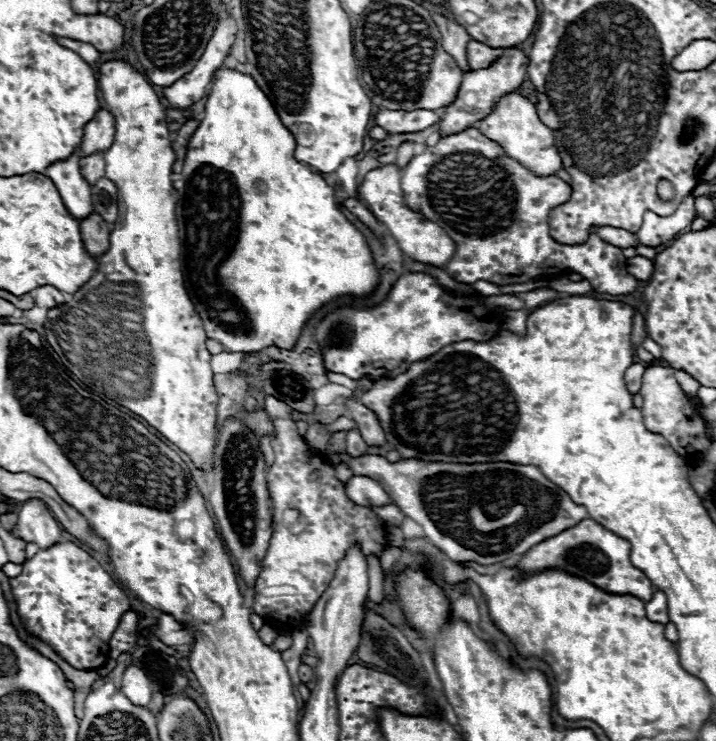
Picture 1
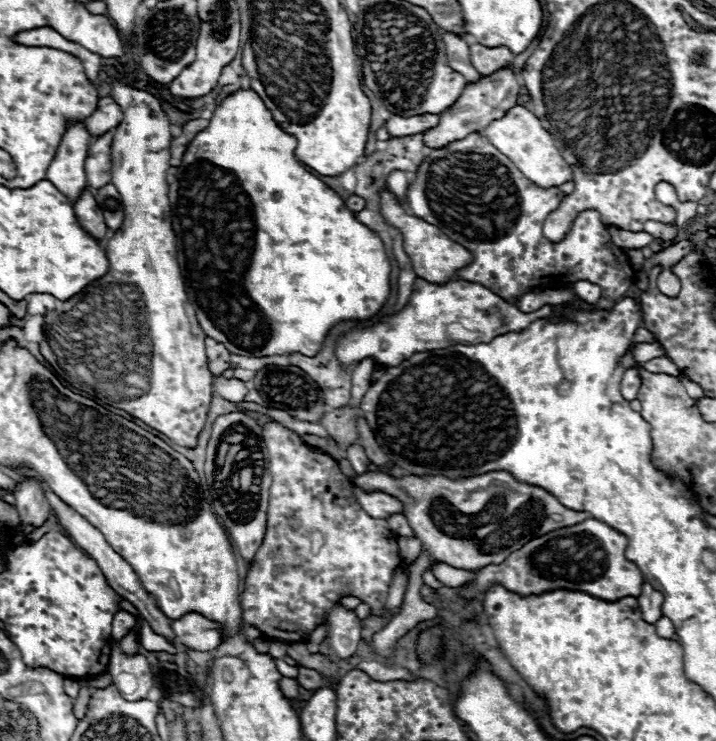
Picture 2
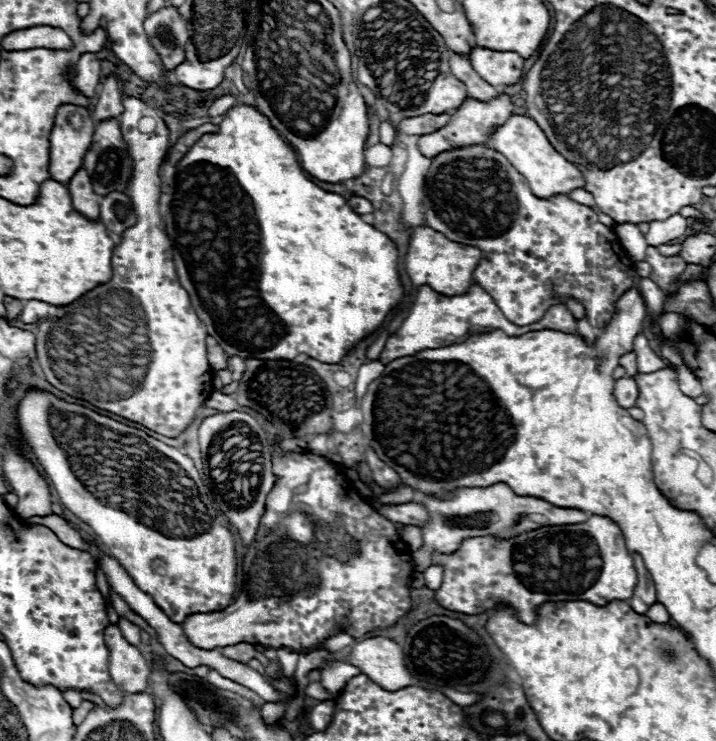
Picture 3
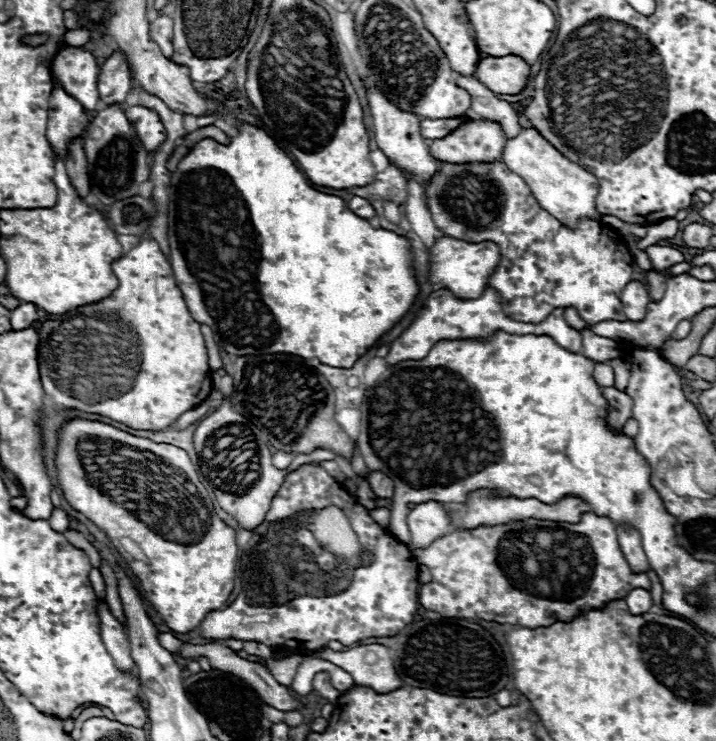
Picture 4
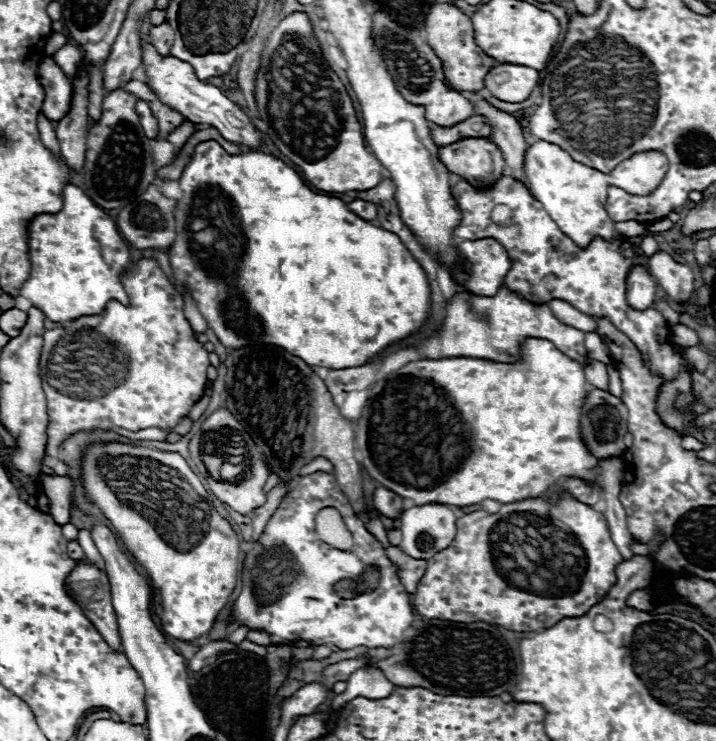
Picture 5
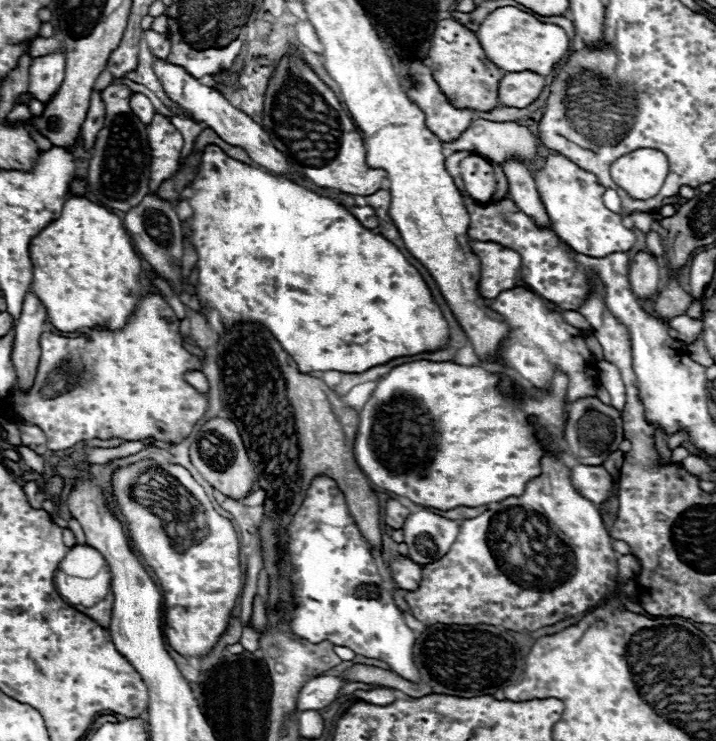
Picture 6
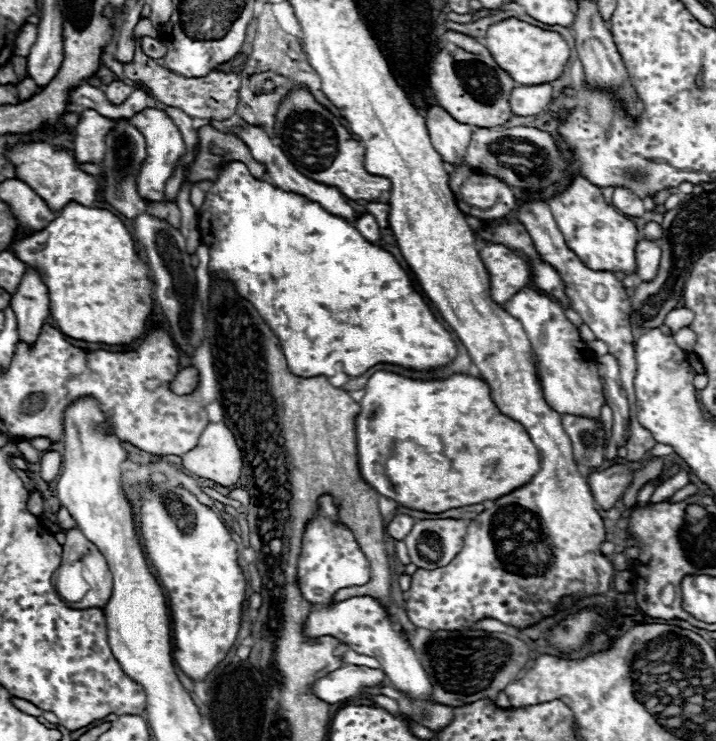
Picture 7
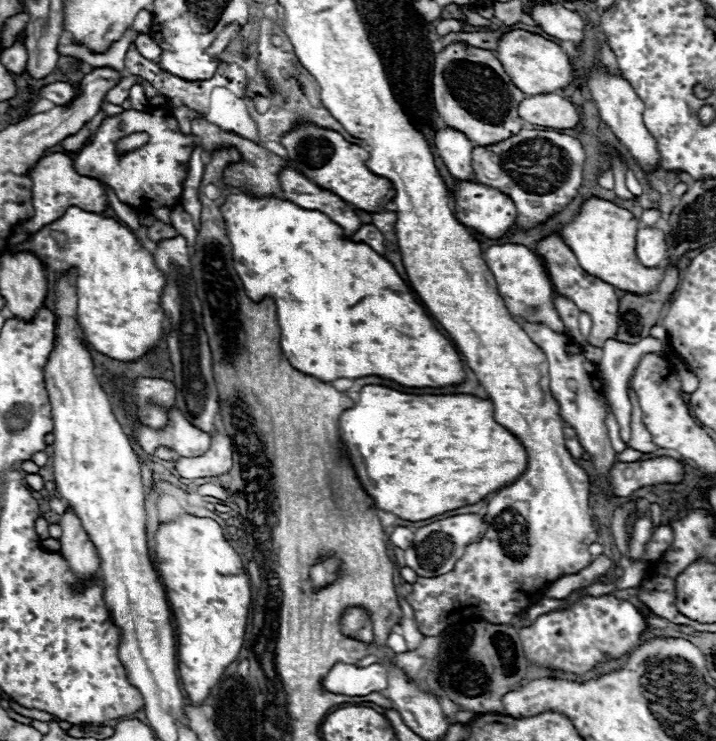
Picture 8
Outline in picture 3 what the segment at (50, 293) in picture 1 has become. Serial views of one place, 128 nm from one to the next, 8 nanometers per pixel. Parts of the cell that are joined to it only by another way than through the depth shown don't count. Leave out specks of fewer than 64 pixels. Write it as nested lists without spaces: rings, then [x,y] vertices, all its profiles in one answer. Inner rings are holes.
[[[28,300],[24,304],[18,320],[24,322],[24,324],[34,324],[34,322],[38,322],[38,320],[42,320],[42,318],[48,316],[61,318],[66,314],[64,308],[68,308],[68,306],[52,306],[46,304],[46,302],[40,302],[40,300]]]

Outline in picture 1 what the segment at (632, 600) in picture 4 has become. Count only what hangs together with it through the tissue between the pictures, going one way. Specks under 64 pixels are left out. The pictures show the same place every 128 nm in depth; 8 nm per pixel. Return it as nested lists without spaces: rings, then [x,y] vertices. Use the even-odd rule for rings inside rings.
[[[656,590],[652,594],[652,598],[646,602],[646,618],[650,622],[660,622],[660,624],[668,624],[668,604],[666,604],[666,594]]]

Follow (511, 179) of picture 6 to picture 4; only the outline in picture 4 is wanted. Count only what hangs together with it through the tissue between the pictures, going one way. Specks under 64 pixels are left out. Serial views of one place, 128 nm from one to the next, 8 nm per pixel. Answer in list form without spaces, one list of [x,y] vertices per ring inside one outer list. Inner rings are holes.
[[[462,76],[462,78],[456,78],[456,84],[460,88],[466,88],[466,92],[470,92],[470,98],[472,98],[470,110],[474,116],[502,124],[502,132],[506,138],[518,136],[522,126],[518,122],[518,114],[514,112],[514,108],[508,102],[498,100],[496,94],[492,90],[488,90],[476,78],[464,78]]]

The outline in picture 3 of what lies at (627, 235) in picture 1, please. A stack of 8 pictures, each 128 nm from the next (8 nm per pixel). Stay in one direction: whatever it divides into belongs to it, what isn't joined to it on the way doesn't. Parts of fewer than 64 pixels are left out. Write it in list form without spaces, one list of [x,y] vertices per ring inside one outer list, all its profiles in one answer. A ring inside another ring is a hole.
[[[674,214],[666,220],[658,220],[658,222],[650,222],[650,230],[646,232],[646,242],[650,246],[660,246],[660,244],[668,244],[674,238],[680,238],[686,234],[688,228],[688,220],[680,214]]]

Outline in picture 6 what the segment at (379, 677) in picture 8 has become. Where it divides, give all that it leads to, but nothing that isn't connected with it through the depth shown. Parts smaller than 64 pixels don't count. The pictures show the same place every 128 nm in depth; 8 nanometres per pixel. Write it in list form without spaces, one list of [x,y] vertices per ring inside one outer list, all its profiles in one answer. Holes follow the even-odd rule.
[[[316,676],[308,680],[298,694],[298,710],[304,712],[326,708],[330,702],[334,702],[334,698],[338,698],[344,684],[348,682],[340,676]]]

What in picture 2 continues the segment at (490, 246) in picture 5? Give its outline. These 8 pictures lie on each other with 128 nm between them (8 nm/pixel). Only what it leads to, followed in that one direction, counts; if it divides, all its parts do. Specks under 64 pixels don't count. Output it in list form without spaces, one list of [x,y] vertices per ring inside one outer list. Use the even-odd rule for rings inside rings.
[[[386,188],[382,190],[380,206],[382,206],[382,216],[394,228],[398,228],[402,232],[402,236],[404,236],[404,250],[406,250],[408,258],[412,260],[412,268],[414,268],[414,274],[418,278],[430,280],[432,284],[446,284],[446,282],[456,278],[458,270],[462,270],[466,264],[470,264],[470,260],[472,260],[472,252],[470,250],[462,248],[460,244],[450,240],[446,234],[442,234],[438,228],[434,228],[432,224],[424,222],[422,218],[406,214]]]

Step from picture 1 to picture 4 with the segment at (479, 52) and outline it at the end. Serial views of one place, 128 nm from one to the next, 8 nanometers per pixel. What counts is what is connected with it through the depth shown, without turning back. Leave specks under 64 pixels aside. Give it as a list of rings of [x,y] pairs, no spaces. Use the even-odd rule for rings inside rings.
[[[486,56],[476,64],[476,78],[494,94],[520,94],[530,74],[530,66],[518,56]]]

